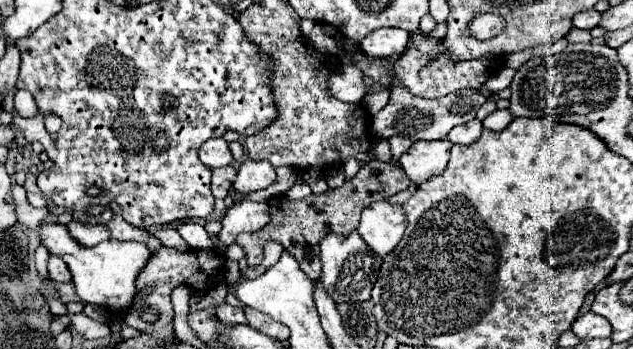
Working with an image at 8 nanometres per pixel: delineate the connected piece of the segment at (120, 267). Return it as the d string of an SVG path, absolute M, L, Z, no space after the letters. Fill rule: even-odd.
M49 222L41 226L39 236L41 236L41 244L45 244L51 254L57 254L59 258L65 260L65 264L73 274L75 290L83 302L99 304L113 312L123 312L131 306L133 296L137 292L137 278L145 268L145 262L151 258L151 252L145 244L105 240L93 248L83 248L69 236L65 226L49 224Z

